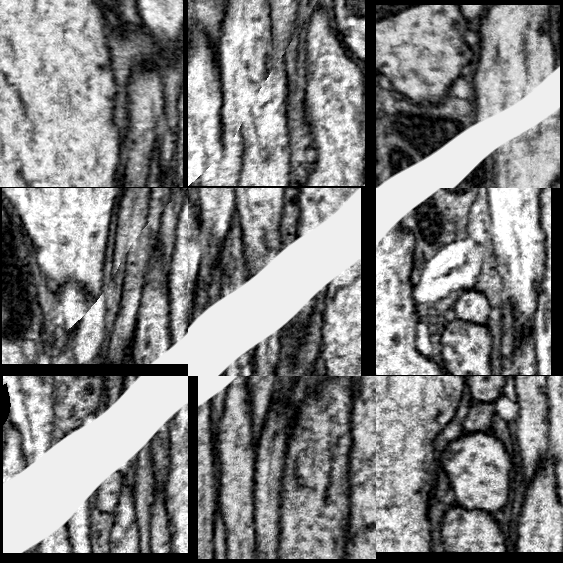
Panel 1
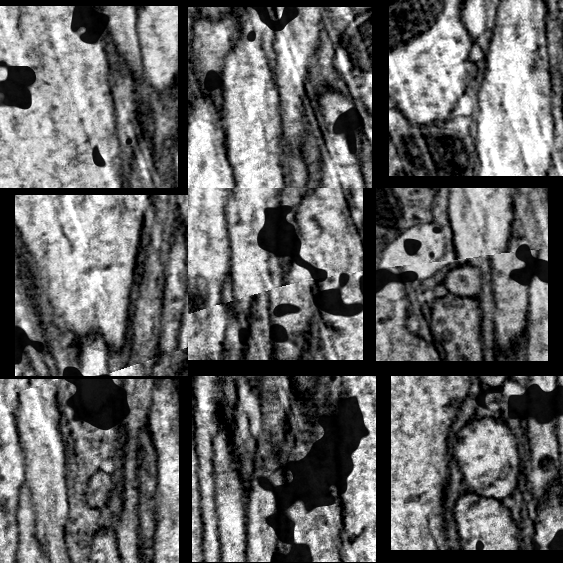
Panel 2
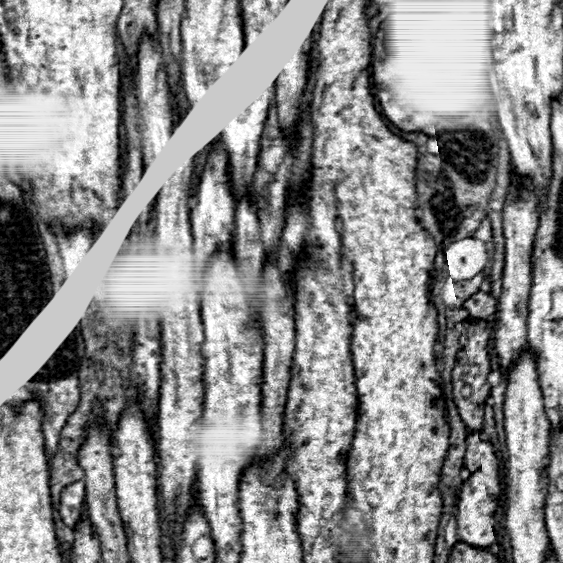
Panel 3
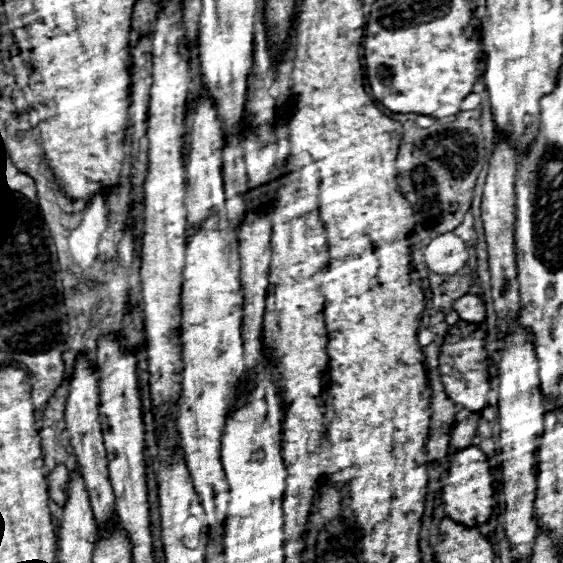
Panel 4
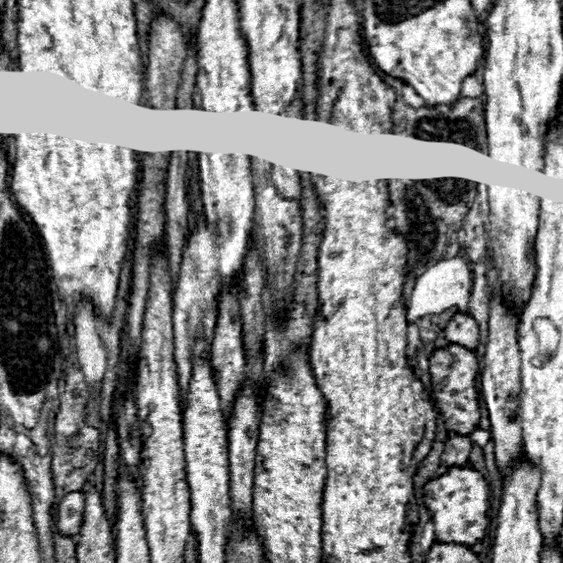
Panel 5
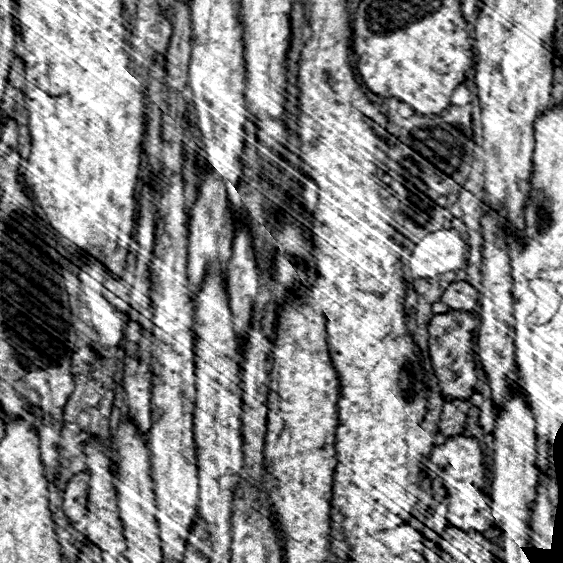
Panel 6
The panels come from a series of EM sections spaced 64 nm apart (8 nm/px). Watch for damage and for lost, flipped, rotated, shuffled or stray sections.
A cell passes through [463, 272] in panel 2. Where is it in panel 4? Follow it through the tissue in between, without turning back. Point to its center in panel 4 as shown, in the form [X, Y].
[471, 308]

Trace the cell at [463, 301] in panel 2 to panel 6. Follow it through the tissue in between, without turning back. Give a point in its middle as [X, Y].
[451, 337]

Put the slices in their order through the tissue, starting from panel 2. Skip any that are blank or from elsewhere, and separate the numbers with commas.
2, 1, 5, 6, 3, 4

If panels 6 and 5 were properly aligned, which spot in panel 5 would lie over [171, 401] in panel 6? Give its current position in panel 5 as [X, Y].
[160, 420]

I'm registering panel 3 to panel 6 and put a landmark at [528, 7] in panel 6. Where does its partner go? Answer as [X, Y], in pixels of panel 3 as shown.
[539, 6]

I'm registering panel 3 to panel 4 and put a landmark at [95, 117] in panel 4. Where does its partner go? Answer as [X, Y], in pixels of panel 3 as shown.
[85, 121]

